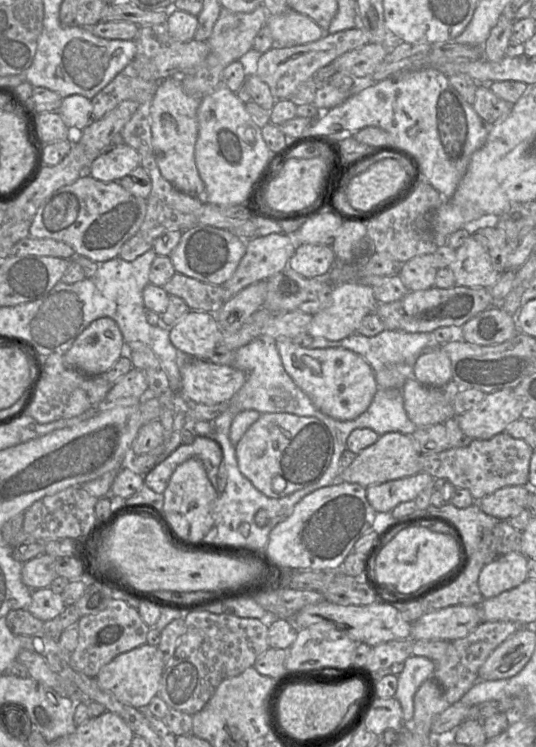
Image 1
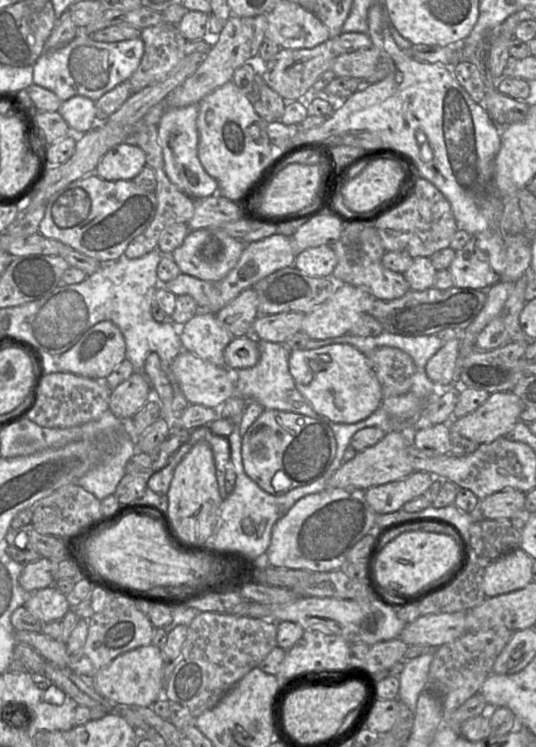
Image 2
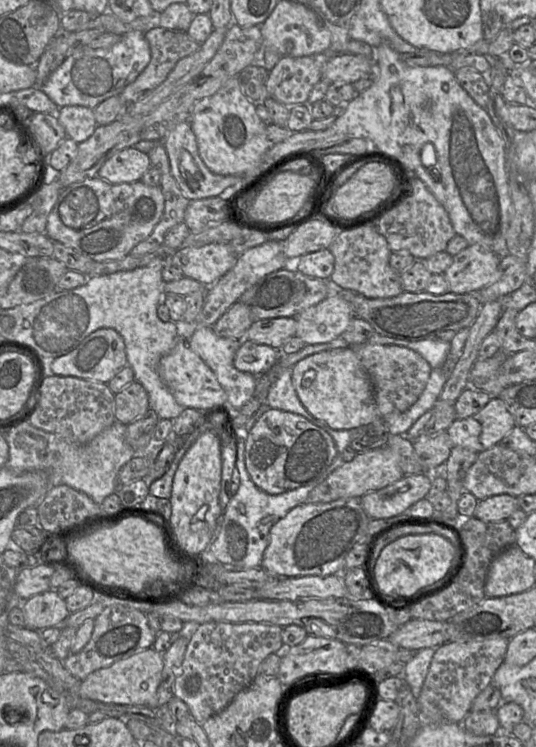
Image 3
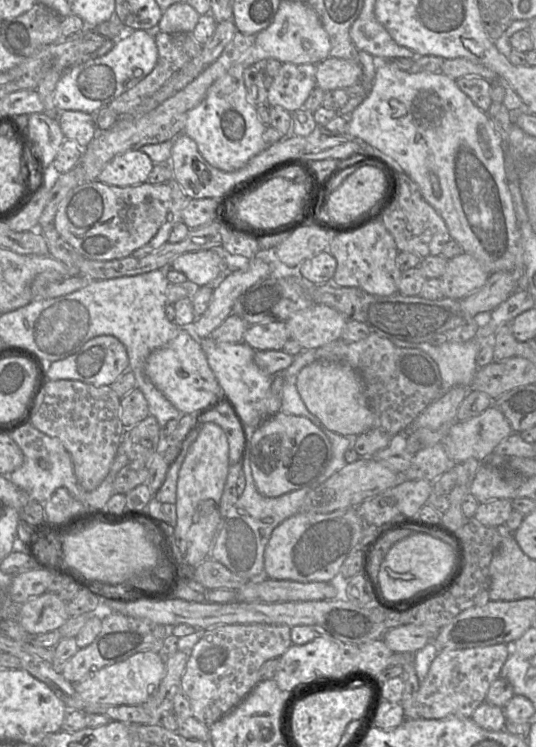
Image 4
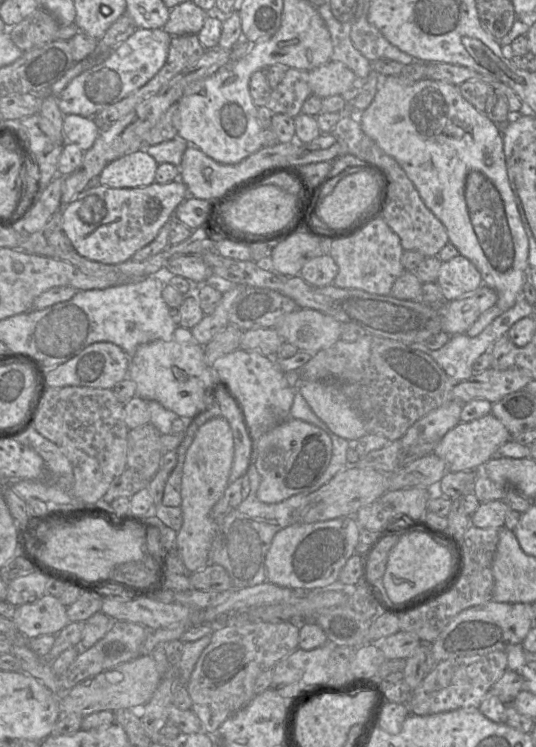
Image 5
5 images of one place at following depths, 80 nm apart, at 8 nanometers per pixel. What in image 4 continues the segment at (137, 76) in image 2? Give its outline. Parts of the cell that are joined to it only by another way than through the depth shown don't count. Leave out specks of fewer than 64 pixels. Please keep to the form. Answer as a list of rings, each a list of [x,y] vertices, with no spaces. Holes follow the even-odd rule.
[[[155,30],[154,38],[158,49],[158,60],[152,72],[108,105],[119,117],[128,116],[144,99],[160,89],[174,74],[198,56],[202,50],[202,45],[195,41],[191,33],[165,33]]]

